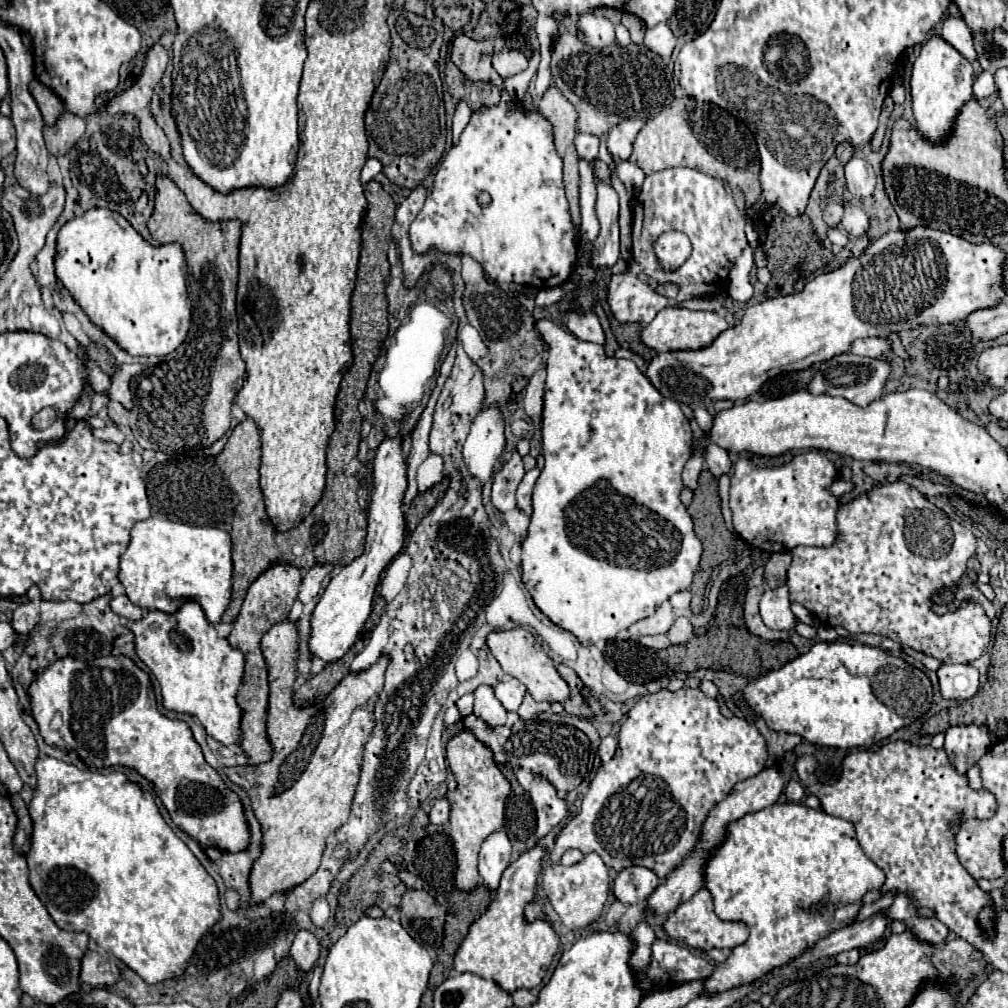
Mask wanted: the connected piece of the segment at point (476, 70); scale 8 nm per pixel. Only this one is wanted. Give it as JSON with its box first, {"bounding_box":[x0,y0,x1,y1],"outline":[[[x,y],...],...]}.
{"bounding_box":[452,35,504,89],"outline":[[[456,35],[452,41],[452,63],[464,73],[464,77],[472,83],[496,83],[498,89],[504,89],[502,77],[494,71],[490,63],[490,55],[494,49],[504,47],[504,37],[492,37],[484,41],[474,41],[466,35]]]}

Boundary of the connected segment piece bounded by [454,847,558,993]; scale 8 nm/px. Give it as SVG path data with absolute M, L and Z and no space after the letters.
M536 847L522 853L502 875L496 895L488 909L470 925L466 937L458 945L454 955L454 971L474 973L488 981L498 983L504 991L514 993L516 989L534 989L546 977L554 953L558 951L558 935L550 921L524 923L522 911L528 901L534 899L536 875L540 871L540 859L544 849Z

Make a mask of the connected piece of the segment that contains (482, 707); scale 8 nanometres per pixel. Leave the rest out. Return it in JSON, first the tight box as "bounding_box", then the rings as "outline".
{"bounding_box":[474,685,506,727],"outline":[[[480,685],[474,691],[474,715],[484,719],[490,727],[500,727],[506,723],[506,709],[496,699],[490,685]]]}

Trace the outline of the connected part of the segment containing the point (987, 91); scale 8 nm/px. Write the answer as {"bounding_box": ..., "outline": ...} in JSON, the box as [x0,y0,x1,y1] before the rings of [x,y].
{"bounding_box":[974,71,996,99],"outline":[[[982,71],[974,75],[974,97],[976,99],[988,99],[994,93],[996,93],[996,83],[990,71]]]}

